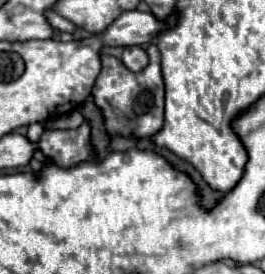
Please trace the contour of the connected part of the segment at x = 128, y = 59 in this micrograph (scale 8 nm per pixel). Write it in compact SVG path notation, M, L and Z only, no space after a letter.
M126 47L122 53L122 63L130 69L130 71L142 71L148 63L148 55L142 47Z

